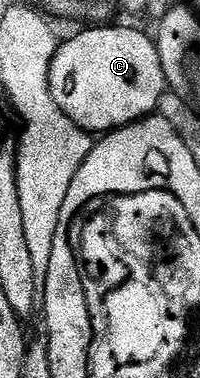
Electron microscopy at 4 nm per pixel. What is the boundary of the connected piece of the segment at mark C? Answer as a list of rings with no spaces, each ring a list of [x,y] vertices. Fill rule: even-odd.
[[[89,26],[86,32],[62,43],[51,62],[49,85],[59,110],[90,134],[108,134],[126,128],[138,120],[146,119],[158,111],[161,96],[167,90],[163,62],[154,37],[137,28],[109,28],[113,26]]]

